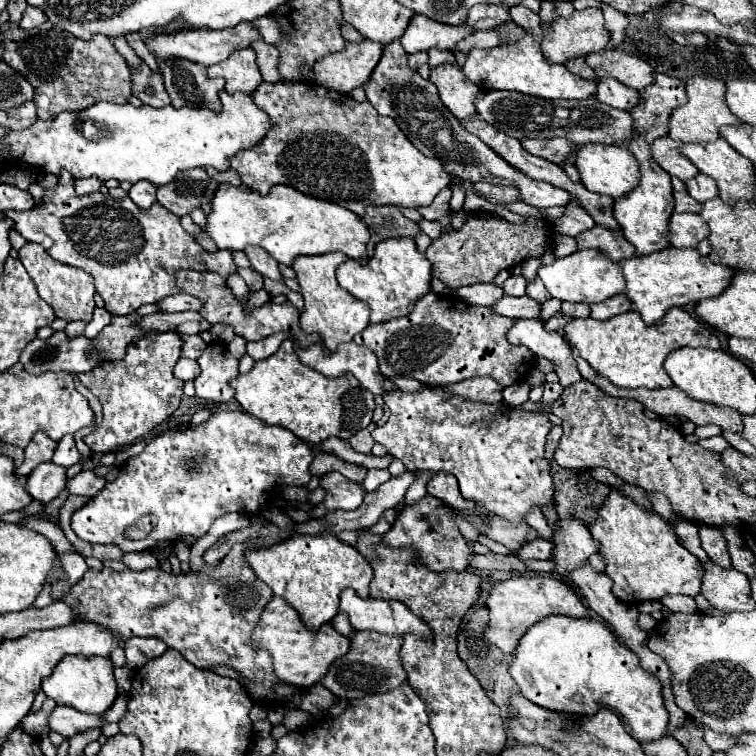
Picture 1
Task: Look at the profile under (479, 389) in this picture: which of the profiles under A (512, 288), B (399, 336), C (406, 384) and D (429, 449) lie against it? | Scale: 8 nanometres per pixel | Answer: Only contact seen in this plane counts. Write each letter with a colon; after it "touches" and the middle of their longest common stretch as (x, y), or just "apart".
A: apart
B: touches (476, 377)
C: apart
D: touches (468, 400)

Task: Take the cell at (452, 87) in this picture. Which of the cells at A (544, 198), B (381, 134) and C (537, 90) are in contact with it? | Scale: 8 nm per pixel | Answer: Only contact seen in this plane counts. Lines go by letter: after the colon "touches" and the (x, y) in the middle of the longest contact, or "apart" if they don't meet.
A: touches (441, 99)
B: apart
C: touches (469, 79)

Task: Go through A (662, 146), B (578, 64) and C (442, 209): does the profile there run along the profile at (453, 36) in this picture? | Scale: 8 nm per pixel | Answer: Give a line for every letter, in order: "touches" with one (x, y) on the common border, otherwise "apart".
A: apart
B: apart
C: apart

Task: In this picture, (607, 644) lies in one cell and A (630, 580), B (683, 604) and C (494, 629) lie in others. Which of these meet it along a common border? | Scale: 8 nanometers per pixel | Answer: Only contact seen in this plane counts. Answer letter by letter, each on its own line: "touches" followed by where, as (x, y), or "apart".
A: apart
B: apart
C: touches (544, 618)

